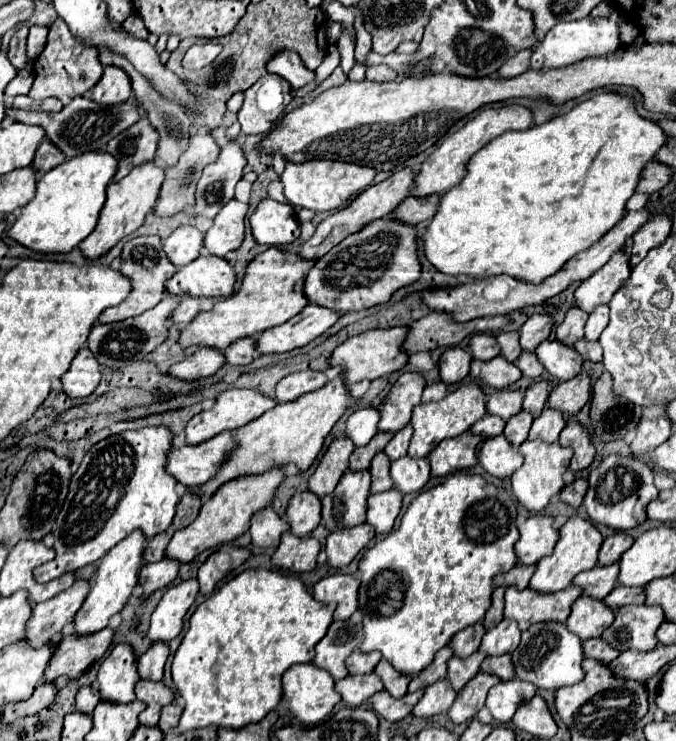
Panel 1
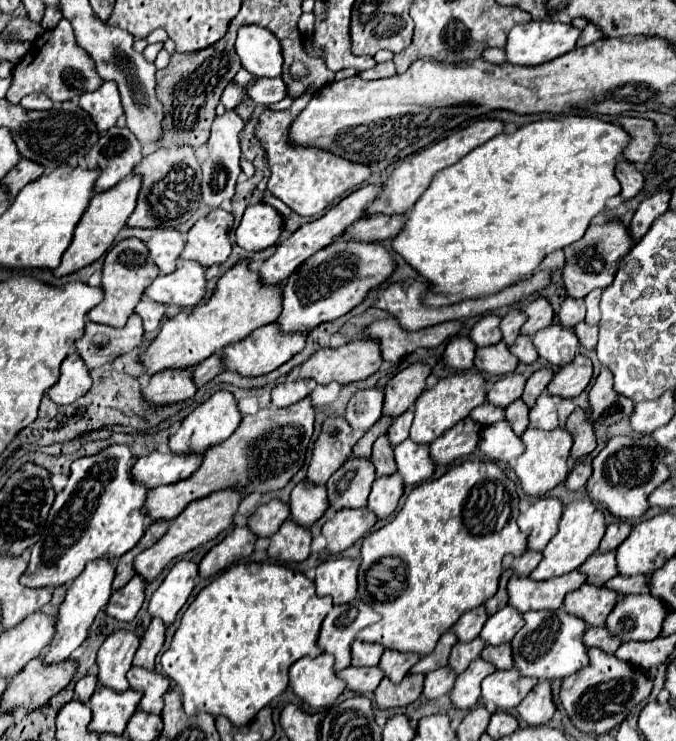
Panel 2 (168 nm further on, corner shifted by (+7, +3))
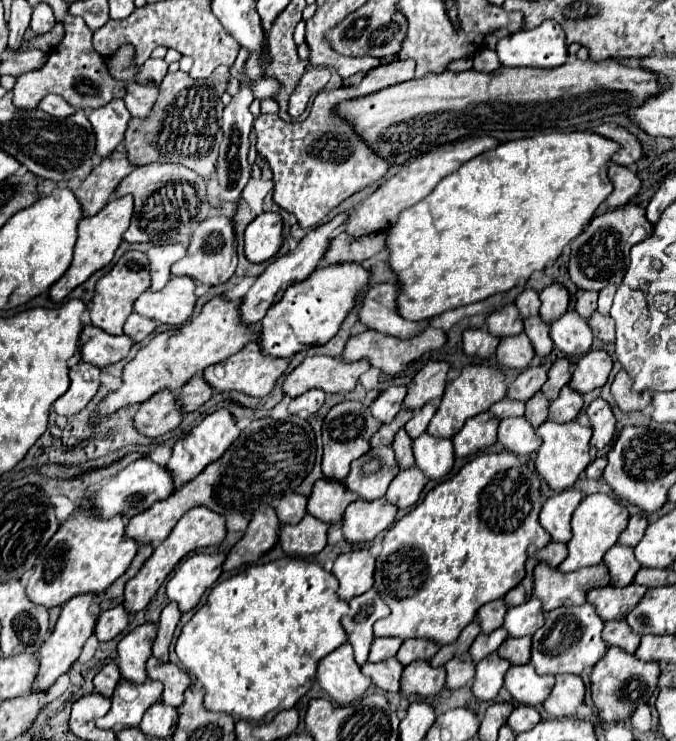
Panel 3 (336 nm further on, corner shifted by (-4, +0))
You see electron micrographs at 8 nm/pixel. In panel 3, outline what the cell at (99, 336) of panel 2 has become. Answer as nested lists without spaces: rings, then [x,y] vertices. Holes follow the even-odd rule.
[[[93,325],[85,327],[79,337],[81,359],[95,367],[101,367],[101,369],[123,359],[131,347],[133,347],[133,343],[129,337],[109,335]]]

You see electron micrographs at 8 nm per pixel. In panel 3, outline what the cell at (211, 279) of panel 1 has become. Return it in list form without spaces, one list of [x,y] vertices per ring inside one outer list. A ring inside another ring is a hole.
[[[171,277],[161,291],[145,291],[139,295],[133,311],[157,323],[181,325],[193,315],[195,301],[195,281],[189,277]]]

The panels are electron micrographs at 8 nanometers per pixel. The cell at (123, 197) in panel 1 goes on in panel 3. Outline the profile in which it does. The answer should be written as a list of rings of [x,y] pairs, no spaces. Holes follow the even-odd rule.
[[[125,195],[121,199],[111,199],[97,215],[79,221],[79,229],[77,229],[79,233],[77,233],[75,253],[73,253],[73,263],[69,265],[65,275],[47,293],[53,303],[61,303],[77,285],[85,283],[95,271],[99,271],[111,263],[111,259],[113,259],[121,239],[123,239],[123,233],[129,227],[131,215],[133,215],[133,197]]]

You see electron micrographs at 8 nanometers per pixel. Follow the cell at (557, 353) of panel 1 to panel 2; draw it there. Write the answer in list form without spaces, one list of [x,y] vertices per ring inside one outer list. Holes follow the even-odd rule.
[[[552,324],[538,332],[532,338],[540,358],[548,360],[554,366],[566,366],[574,360],[578,350],[578,338],[572,328],[564,328],[560,324]]]

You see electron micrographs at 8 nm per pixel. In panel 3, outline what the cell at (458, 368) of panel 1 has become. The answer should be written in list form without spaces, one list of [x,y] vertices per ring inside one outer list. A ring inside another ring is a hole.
[[[467,329],[463,333],[463,351],[469,357],[477,357],[481,361],[489,359],[499,345],[499,337],[491,335],[487,329]]]

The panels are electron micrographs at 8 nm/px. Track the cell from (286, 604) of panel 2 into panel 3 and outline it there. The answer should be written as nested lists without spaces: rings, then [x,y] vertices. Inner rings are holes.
[[[281,557],[281,559],[275,559],[275,561],[269,561],[269,563],[263,563],[263,565],[247,565],[245,569],[241,569],[239,573],[231,575],[229,579],[217,583],[211,593],[207,595],[207,601],[205,605],[201,605],[195,615],[183,625],[181,629],[181,635],[177,639],[177,655],[179,655],[179,661],[183,663],[183,667],[195,675],[201,685],[205,687],[205,707],[209,711],[221,711],[221,713],[229,713],[233,715],[235,719],[245,719],[245,721],[251,721],[255,725],[263,725],[263,723],[269,723],[279,711],[283,709],[291,709],[315,683],[315,671],[317,671],[317,665],[319,661],[329,655],[331,651],[335,651],[343,641],[347,641],[347,633],[343,631],[341,627],[341,617],[347,615],[349,611],[349,605],[339,599],[337,595],[337,587],[339,587],[339,581],[335,579],[333,573],[325,571],[325,567],[317,561],[307,561],[307,559],[299,559],[299,557]]]

